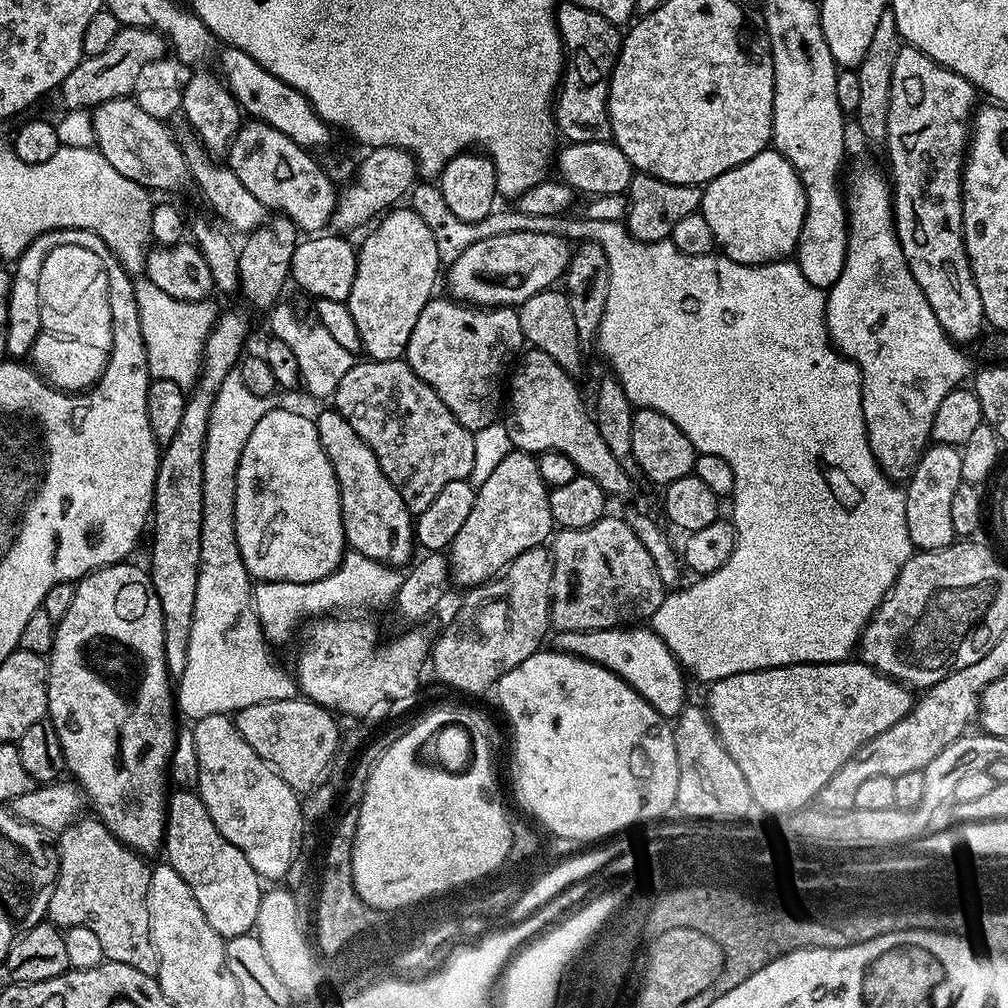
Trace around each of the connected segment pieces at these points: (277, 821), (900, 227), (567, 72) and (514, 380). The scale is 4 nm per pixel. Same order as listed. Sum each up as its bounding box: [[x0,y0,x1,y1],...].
[[192,714,302,881],[888,46,986,346],[554,2,621,143],[504,349,633,498]]

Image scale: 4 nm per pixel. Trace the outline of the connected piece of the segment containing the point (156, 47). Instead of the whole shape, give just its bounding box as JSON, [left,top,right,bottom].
[58,27,166,110]

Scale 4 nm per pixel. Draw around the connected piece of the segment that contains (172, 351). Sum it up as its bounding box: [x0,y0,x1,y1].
[135,278,218,390]

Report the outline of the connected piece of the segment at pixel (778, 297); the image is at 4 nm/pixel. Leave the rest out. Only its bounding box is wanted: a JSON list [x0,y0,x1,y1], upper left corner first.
[595,223,914,682]

